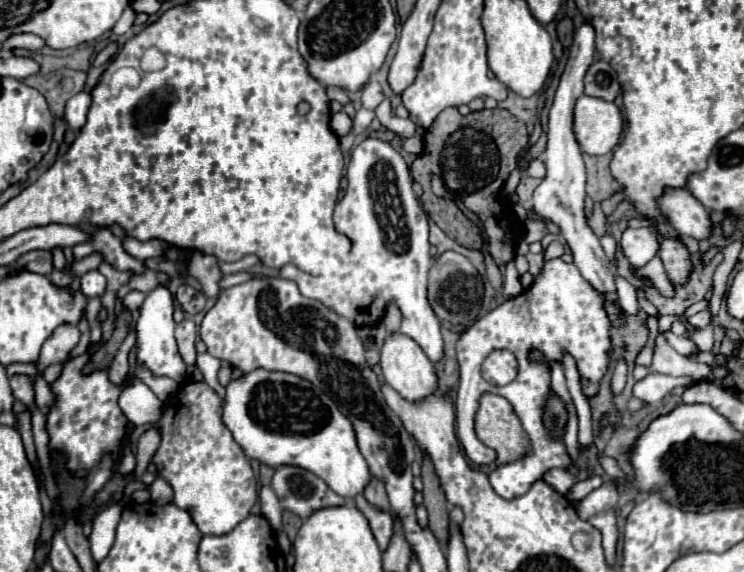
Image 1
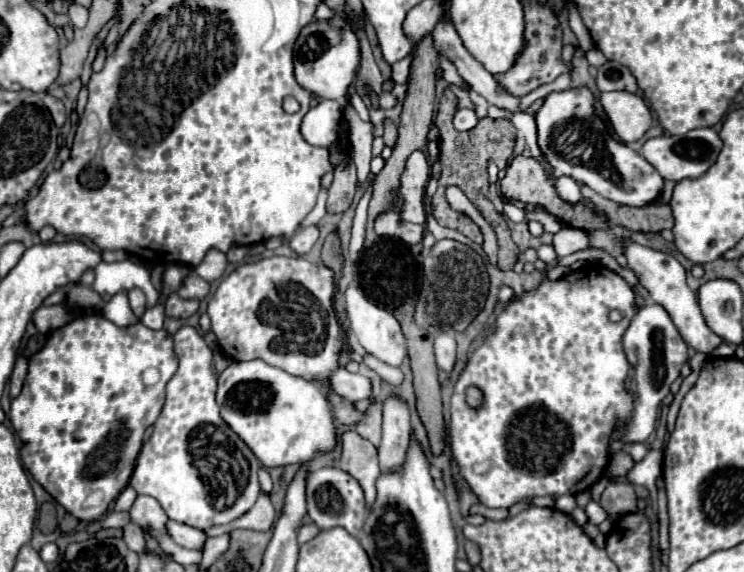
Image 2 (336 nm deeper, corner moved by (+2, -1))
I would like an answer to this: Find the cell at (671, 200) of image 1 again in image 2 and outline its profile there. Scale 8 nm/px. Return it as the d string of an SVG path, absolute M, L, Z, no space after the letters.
M587 87L549 93L543 107L537 111L537 135L545 159L557 173L589 185L615 203L645 207L657 201L663 191L663 179L655 167L625 143L609 137L609 125L595 115L593 95Z

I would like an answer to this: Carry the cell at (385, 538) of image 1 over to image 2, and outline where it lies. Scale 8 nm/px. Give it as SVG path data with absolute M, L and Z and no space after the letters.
M349 431L341 437L343 441L343 457L341 457L341 469L347 471L351 477L355 477L365 493L367 509L373 509L373 499L377 497L375 483L381 475L377 465L377 449L359 437L355 431Z

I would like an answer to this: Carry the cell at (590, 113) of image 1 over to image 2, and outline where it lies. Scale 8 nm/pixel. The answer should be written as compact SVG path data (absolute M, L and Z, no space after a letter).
M627 91L601 93L599 103L623 143L633 143L651 127L651 111L643 97Z

